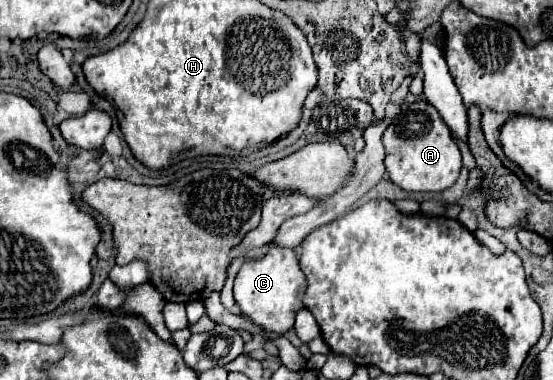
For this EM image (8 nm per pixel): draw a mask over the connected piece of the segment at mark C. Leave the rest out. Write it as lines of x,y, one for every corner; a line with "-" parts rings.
270,244
268,252
258,260
246,260
234,280
234,300
242,314
266,332
286,334
294,326
294,316
304,308
302,298
308,288
306,276
298,264
298,256
292,248

